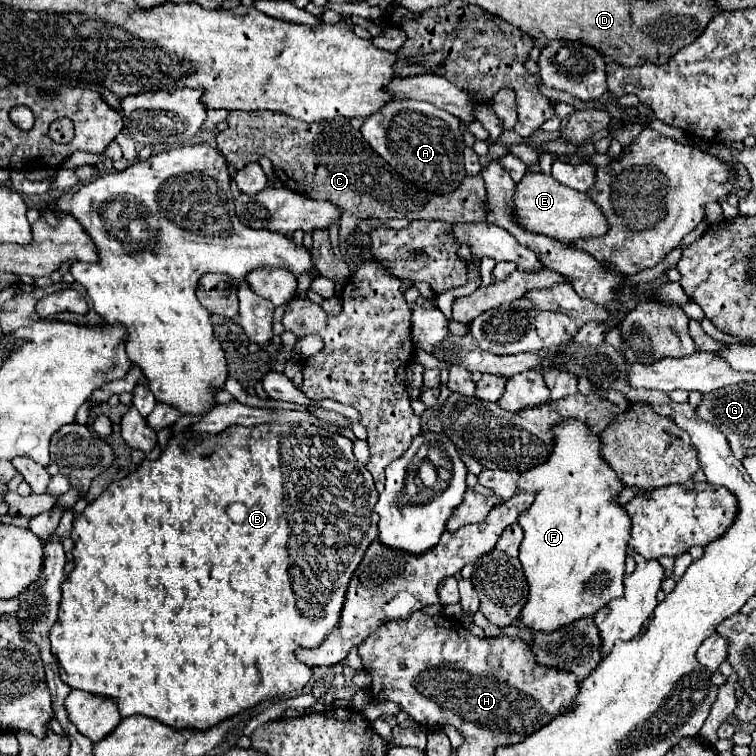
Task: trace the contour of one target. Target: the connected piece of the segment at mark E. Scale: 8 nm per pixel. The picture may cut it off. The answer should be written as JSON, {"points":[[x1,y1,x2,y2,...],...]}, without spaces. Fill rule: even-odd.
{"points":[[526,172,526,176,514,186,514,222,528,232,544,234,562,242,574,242,586,236,602,236,608,230,606,218,586,194,556,182,544,172]]}

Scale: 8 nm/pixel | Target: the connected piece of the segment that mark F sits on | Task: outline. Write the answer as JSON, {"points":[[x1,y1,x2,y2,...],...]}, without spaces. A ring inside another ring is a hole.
{"points":[[560,420,560,424,554,424,554,448,546,464,534,466,518,478,518,492,534,492,534,504,518,518,518,524,524,528,520,562,530,586,528,602,520,614,526,626,552,632,578,618,594,616,610,600,624,594,624,560,632,526,630,514,618,504,618,492,624,486,610,464,602,460,600,436,590,436,582,420]]}

